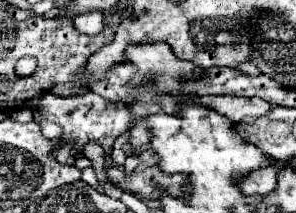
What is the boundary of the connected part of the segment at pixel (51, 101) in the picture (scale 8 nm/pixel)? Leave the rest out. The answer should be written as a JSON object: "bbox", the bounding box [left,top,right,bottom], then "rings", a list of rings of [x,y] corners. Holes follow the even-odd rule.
{"bbox":[33,91,131,163],"rings":[[[89,91],[87,95],[79,95],[75,99],[59,99],[57,95],[41,93],[39,107],[33,109],[33,115],[35,115],[35,123],[53,121],[63,127],[65,145],[63,145],[63,149],[55,151],[55,157],[61,163],[75,163],[73,151],[83,151],[85,143],[89,143],[89,141],[97,141],[105,151],[109,151],[113,147],[113,141],[127,129],[127,125],[131,121],[125,103],[109,103],[107,99],[103,99],[101,95],[97,95],[93,91]],[[69,137],[73,137],[73,139],[69,139]]]}

